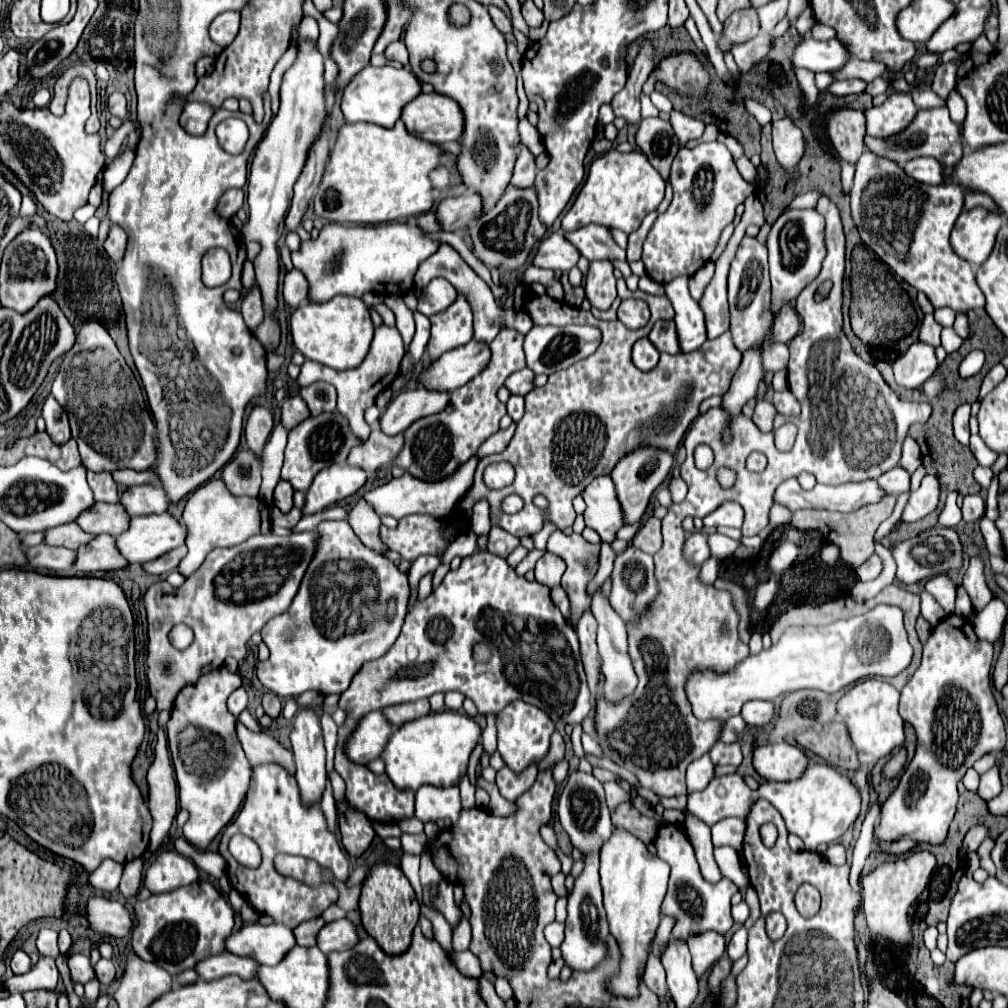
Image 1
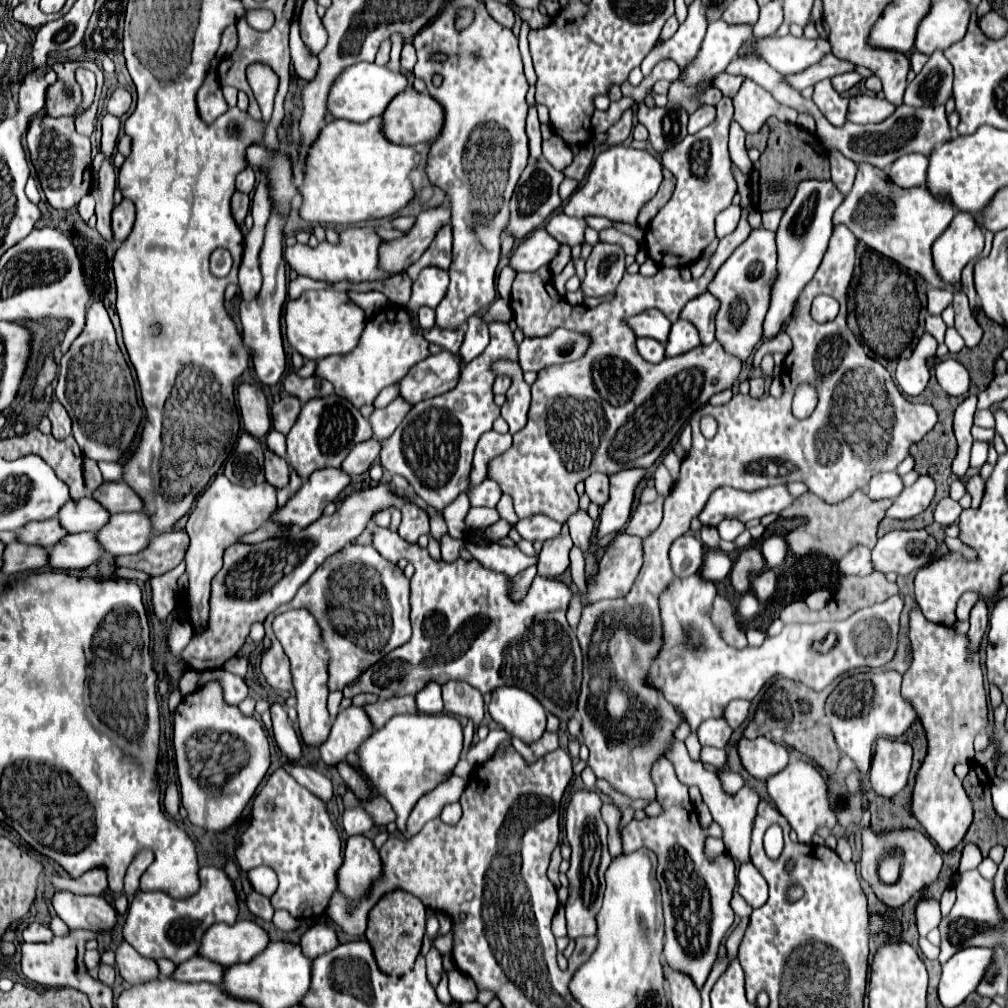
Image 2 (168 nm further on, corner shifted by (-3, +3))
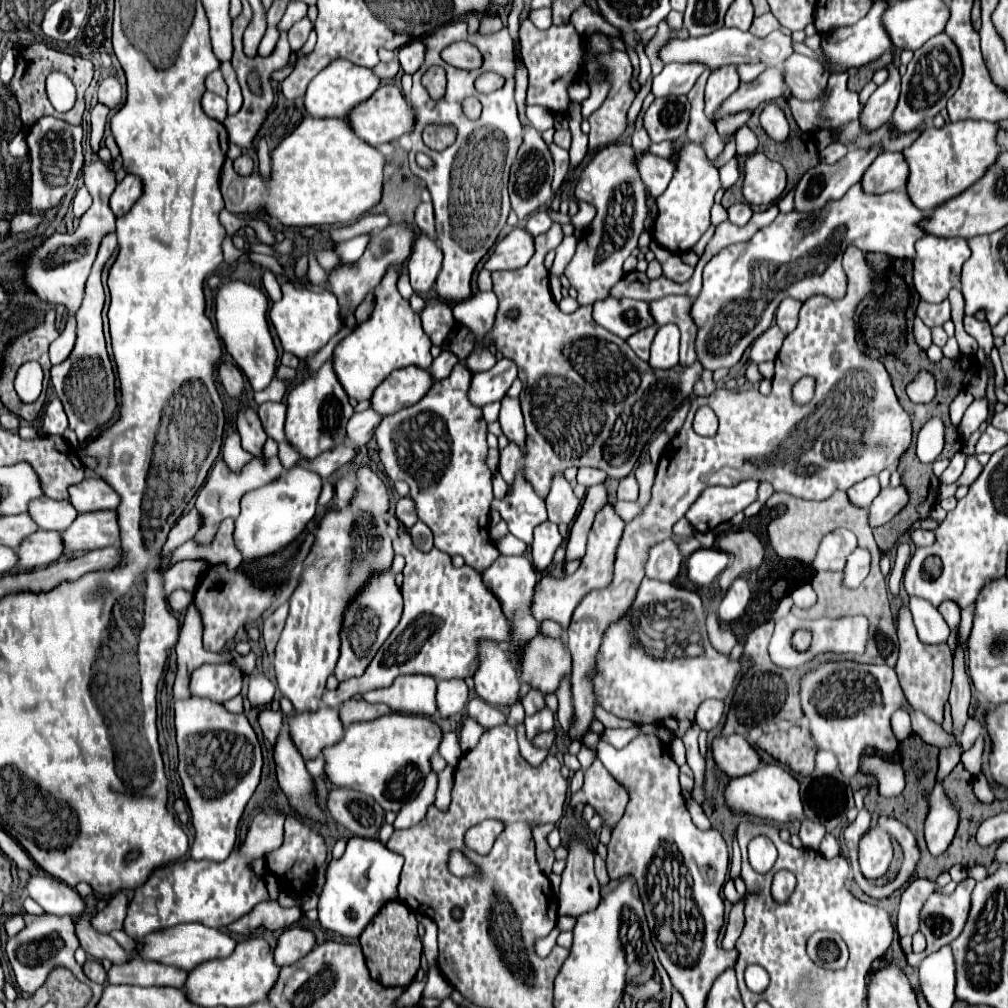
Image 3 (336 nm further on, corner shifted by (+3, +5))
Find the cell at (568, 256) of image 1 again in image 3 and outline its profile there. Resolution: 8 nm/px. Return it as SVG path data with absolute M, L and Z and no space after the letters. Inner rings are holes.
M513 228L509 236L495 244L493 254L485 262L485 268L495 270L515 270L523 268L535 254L535 238L525 228Z

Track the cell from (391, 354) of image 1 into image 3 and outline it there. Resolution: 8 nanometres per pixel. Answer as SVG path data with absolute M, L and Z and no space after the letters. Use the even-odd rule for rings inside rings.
M387 270L383 282L375 288L375 308L369 320L359 324L349 336L345 336L333 350L333 370L337 380L341 382L343 390L349 398L355 400L369 400L375 388L397 368L405 366L419 366L429 368L433 362L431 356L431 340L421 328L421 318L415 314L407 300L395 288L397 270Z

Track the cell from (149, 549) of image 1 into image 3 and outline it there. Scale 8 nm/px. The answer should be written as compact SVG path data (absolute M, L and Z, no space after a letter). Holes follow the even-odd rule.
M99 510L79 514L75 524L61 532L65 548L91 552L105 546L117 546L121 542L119 522L115 510Z

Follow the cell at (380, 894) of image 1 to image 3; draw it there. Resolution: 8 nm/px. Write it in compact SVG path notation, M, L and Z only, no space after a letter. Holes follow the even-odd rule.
M387 902L367 924L359 936L359 944L373 980L381 982L383 986L409 986L413 982L421 958L421 938L417 934L417 924L417 916L403 902Z

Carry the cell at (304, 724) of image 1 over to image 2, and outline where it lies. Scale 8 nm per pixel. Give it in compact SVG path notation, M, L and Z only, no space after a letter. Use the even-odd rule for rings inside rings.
M305 608L301 610L289 610L281 616L275 618L273 622L275 636L283 644L285 654L291 660L291 676L293 676L293 688L295 688L295 698L297 698L297 714L299 714L299 732L305 744L309 746L319 746L321 742L327 740L329 728L331 728L331 718L327 712L327 650L321 640L321 630L313 614Z

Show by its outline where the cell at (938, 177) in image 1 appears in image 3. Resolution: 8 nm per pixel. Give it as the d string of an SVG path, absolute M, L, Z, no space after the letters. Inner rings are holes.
M883 152L879 154L873 164L863 174L861 182L865 190L877 192L891 192L903 190L909 178L909 164L901 152Z

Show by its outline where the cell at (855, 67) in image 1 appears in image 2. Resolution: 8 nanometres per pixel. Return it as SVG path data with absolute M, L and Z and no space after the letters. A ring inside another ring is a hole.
M829 54L829 56L823 56L819 64L809 66L805 72L783 76L783 80L785 80L791 88L803 90L803 88L807 88L807 86L813 86L817 80L833 78L833 76L837 76L837 74L851 72L853 68L855 68L855 66L853 66L851 62L847 62L847 60L839 60L839 58L835 58L833 54Z

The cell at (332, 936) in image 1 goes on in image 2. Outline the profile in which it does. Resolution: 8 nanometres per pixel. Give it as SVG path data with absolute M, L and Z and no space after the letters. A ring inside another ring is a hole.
M315 924L311 928L307 928L303 934L301 934L301 940L299 940L305 956L311 956L311 958L317 958L329 950L333 950L339 942L337 942L337 934L335 930L329 926L329 924Z

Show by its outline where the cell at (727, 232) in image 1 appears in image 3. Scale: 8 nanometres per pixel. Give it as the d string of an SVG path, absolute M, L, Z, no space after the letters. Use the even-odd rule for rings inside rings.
M651 242L651 250L655 254L655 258L661 262L663 266L663 274L667 278L671 278L673 282L687 282L691 276L693 276L693 266L687 266L681 262L681 258L677 254L671 254L669 250L663 250L659 248L655 242Z

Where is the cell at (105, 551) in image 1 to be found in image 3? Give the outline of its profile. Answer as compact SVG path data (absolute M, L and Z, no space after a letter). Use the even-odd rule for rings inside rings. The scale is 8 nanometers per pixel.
M37 530L31 534L31 538L23 540L23 546L17 548L19 556L19 566L23 570L33 570L33 568L43 568L49 564L55 564L65 552L65 544L59 532L47 532L47 530Z

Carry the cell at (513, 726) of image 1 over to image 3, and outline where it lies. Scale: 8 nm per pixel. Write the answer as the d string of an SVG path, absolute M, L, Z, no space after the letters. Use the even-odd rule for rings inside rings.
M483 642L479 654L479 670L475 674L475 690L481 700L491 706L511 708L521 702L521 682L515 674L515 668L507 662L505 652L495 646L495 642Z

